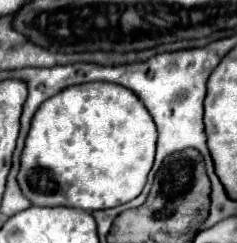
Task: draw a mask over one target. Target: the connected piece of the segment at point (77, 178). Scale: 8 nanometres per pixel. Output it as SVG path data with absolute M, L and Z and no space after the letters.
M88 82L64 88L38 108L20 156L18 186L32 206L70 206L86 212L134 200L154 162L156 126L140 98L118 84Z

